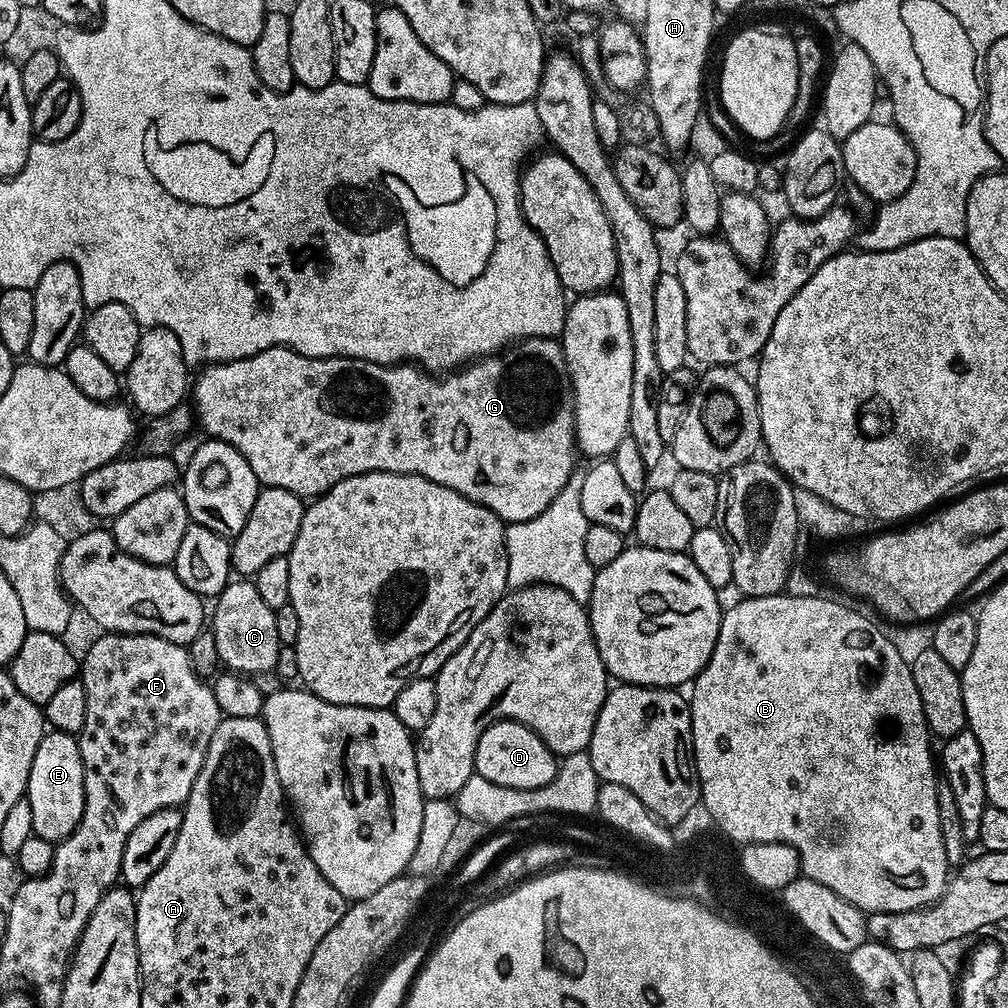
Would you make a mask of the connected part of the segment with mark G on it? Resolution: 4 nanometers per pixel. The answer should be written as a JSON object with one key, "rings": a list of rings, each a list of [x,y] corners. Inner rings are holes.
{"rings":[[[535,336],[529,340],[519,341],[501,351],[499,354],[493,354],[483,357],[475,362],[469,363],[467,366],[461,367],[459,370],[453,371],[451,374],[436,375],[429,374],[423,368],[411,363],[402,364],[375,364],[369,360],[351,360],[345,356],[304,356],[301,352],[295,352],[293,348],[267,348],[253,356],[247,356],[241,360],[227,360],[224,364],[209,364],[199,369],[200,377],[195,377],[194,383],[190,388],[190,404],[194,409],[195,419],[202,427],[208,431],[207,435],[214,440],[221,440],[230,446],[234,446],[234,450],[241,452],[246,458],[246,462],[250,462],[250,466],[254,470],[254,474],[260,479],[261,485],[269,488],[281,488],[282,490],[290,490],[296,496],[301,498],[315,498],[324,495],[329,488],[333,488],[338,482],[342,482],[351,476],[358,474],[366,474],[367,472],[401,472],[402,474],[410,474],[412,476],[421,476],[430,482],[438,482],[438,486],[446,486],[450,490],[454,490],[458,494],[462,494],[468,500],[472,500],[476,504],[486,506],[500,517],[501,520],[508,524],[517,524],[518,522],[526,522],[530,518],[538,518],[538,514],[542,514],[542,510],[546,510],[546,506],[550,506],[550,502],[554,502],[554,498],[558,498],[561,490],[569,487],[572,476],[572,467],[576,464],[576,456],[578,457],[578,449],[576,447],[576,411],[572,405],[572,379],[568,376],[568,367],[566,366],[566,358],[564,357],[564,345],[559,339],[550,336]]]}

